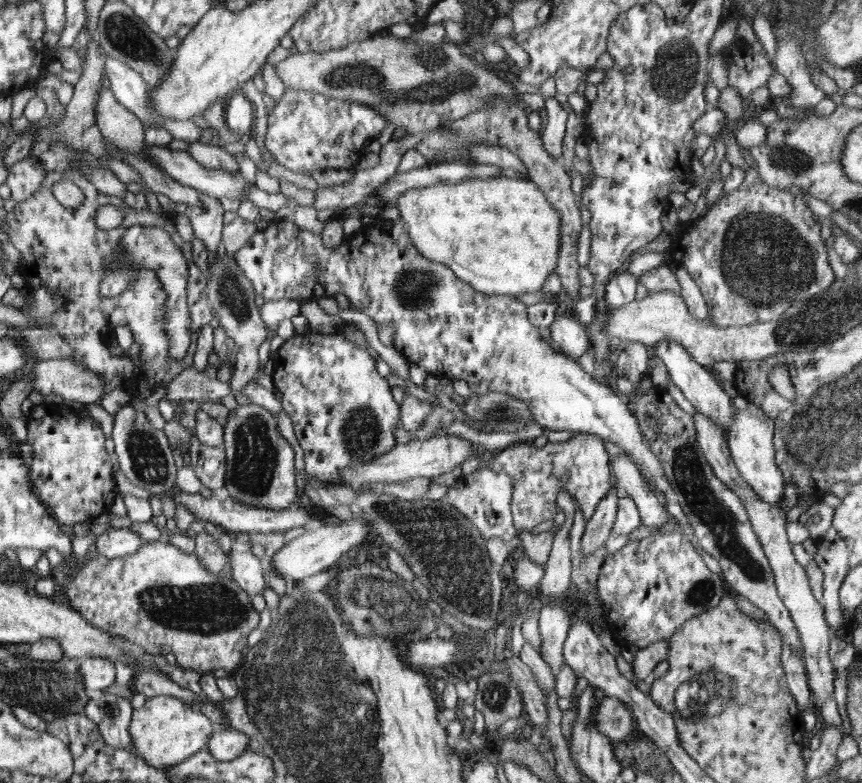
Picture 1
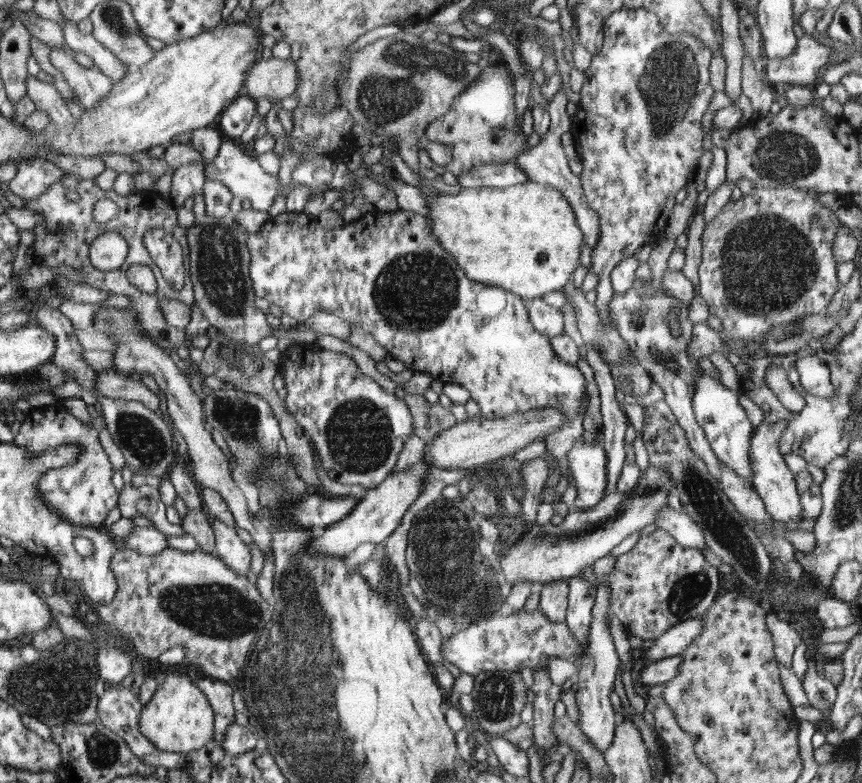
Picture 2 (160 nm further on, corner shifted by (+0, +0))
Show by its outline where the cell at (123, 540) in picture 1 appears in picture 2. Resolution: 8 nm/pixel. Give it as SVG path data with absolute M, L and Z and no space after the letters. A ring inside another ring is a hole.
M135 527L134 531L119 540L122 549L134 550L138 554L158 554L169 548L166 535L156 527Z

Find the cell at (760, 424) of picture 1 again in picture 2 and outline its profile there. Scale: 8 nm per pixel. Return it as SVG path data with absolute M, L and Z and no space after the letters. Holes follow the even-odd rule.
M779 420L774 425L759 424L754 426L753 438L751 438L751 467L753 468L753 486L755 491L764 501L765 509L770 516L780 524L786 522L799 522L801 520L802 505L801 495L798 495L793 472L785 463L783 454L779 449L779 438L783 436L783 432L788 426L786 420Z

